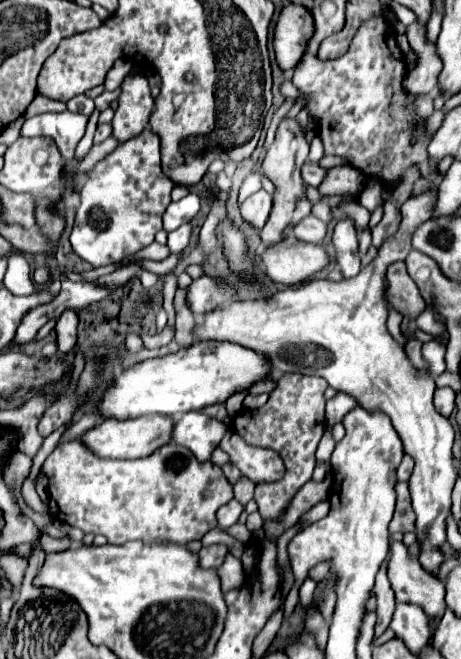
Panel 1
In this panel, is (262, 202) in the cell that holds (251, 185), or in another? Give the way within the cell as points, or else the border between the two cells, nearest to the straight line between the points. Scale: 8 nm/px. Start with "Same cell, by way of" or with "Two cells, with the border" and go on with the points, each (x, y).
Two cells, with the border (240, 203), (244, 202), (244, 200), (247, 200), (250, 196), (252, 196), (252, 194), (255, 194), (256, 192), (258, 192), (258, 190), (261, 189)

